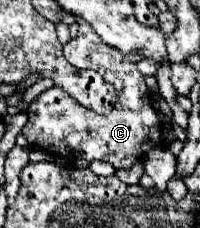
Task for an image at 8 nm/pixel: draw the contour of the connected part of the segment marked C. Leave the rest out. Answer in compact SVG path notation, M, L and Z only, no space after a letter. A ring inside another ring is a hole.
M77 18L77 24L79 24L79 36L77 38L71 38L65 46L63 46L63 56L67 58L67 62L71 64L71 62L75 62L75 64L79 64L79 68L93 68L95 72L99 72L101 76L107 76L107 80L111 80L113 82L113 86L115 86L115 92L117 92L117 102L115 102L115 106L113 106L113 110L109 112L109 114L95 114L95 112L91 112L91 110L87 110L85 106L81 106L75 98L71 98L67 92L63 92L63 90L59 90L57 86L53 86L53 88L49 88L49 90L45 90L45 92L41 92L33 102L31 102L31 106L29 106L29 110L27 110L27 116L29 116L29 120L27 120L27 124L23 126L23 130L21 130L21 134L27 138L27 142L31 144L31 146L35 146L35 148L41 148L41 150L45 150L45 152L51 152L51 154L57 154L57 156L63 156L63 158L85 158L85 160L101 160L101 162L109 162L109 164L113 164L115 168L131 168L137 160L141 160L141 158L145 158L147 156L147 152L149 150L153 150L155 146L159 146L159 142L163 142L161 140L161 122L159 122L159 116L157 116L157 112L151 108L151 96L149 96L149 90L147 90L147 84L145 84L145 78L143 78L143 74L135 68L135 64L137 64L137 60L139 60L139 54L129 54L129 56L121 56L119 54L119 50L115 50L115 48L111 48L111 46L107 46L97 34L95 34L95 30L91 30L91 26L87 26L85 22L79 22L79 18Z

